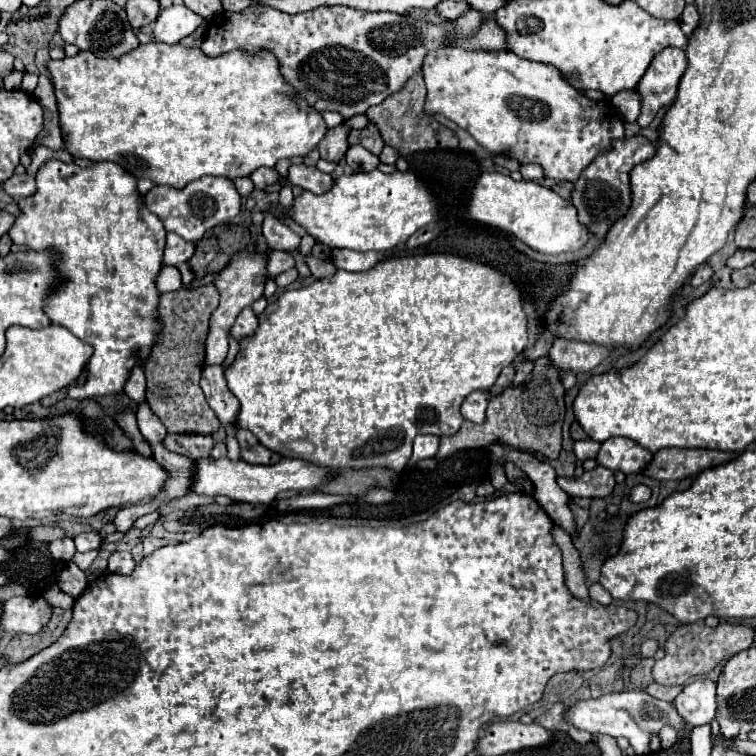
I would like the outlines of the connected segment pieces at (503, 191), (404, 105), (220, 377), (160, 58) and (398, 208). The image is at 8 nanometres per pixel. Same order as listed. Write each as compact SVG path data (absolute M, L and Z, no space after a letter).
M482 173L476 187L472 189L468 213L472 219L498 227L512 233L516 239L534 247L544 255L560 255L568 251L578 251L588 241L588 227L582 227L576 217L576 209L570 201L564 201L552 189L546 189L534 181L514 181L500 173Z
M416 75L416 81L410 81L408 85L404 85L400 91L396 91L396 95L390 95L388 99L384 99L384 103L370 107L368 109L368 121L376 123L382 139L386 145L396 147L396 151L406 157L410 153L416 151L426 151L426 149L456 149L458 147L458 137L452 129L440 125L434 121L434 117L430 117L424 111L424 99L426 99L426 87L420 75Z
M206 367L202 371L202 379L200 379L200 387L206 395L208 405L212 407L212 411L216 413L216 417L220 419L222 427L226 429L226 445L228 445L228 457L232 461L238 461L238 441L236 441L236 415L240 409L238 399L228 391L226 379L224 379L224 371L220 367Z
M146 43L140 45L138 49L114 59L98 59L90 51L80 51L76 57L64 57L62 61L50 61L48 63L56 99L58 99L58 111L60 111L60 127L66 133L66 149L74 157L84 157L90 161L112 161L122 165L128 173L132 173L136 179L150 179L158 185L170 185L174 189L184 189L188 183L212 175L212 177L226 177L230 181L238 177L250 177L252 171L258 167L274 167L280 159L290 159L290 157L304 157L316 145L320 139L326 135L326 121L322 119L322 113L308 107L304 99L298 97L296 101L296 91L284 83L284 77L280 75L280 65L276 63L276 55L270 55L270 51L256 51L256 55L248 55L248 51L230 51L220 57L210 57L204 55L200 49L188 49L180 43L176 45L166 45L166 43Z
M374 169L370 173L342 175L324 195L304 191L294 199L292 219L314 239L330 249L346 247L354 251L388 253L406 243L418 229L438 223L438 199L414 171L394 171L390 175Z

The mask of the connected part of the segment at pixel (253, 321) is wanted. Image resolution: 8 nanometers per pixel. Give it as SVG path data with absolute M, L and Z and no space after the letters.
M246 307L238 317L236 317L236 323L232 325L230 333L236 341L242 341L246 337L252 337L256 333L256 325L258 325L258 317L252 313L250 307Z

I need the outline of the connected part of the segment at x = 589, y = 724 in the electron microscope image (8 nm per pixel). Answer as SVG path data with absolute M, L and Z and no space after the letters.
M620 691L620 693L602 695L598 699L578 701L576 705L572 705L564 711L564 721L568 725L572 725L580 731L588 731L592 735L604 733L604 735L612 735L612 737L626 737L638 755L650 753L650 749L648 749L650 737L656 735L666 723L674 725L676 729L682 729L686 725L670 703L650 697L646 691Z

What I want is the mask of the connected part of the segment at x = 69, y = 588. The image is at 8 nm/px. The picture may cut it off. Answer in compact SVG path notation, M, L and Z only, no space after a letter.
M68 565L68 569L64 569L60 573L60 581L58 581L60 589L72 597L78 597L86 587L88 587L88 577L84 571L80 571L76 565Z

